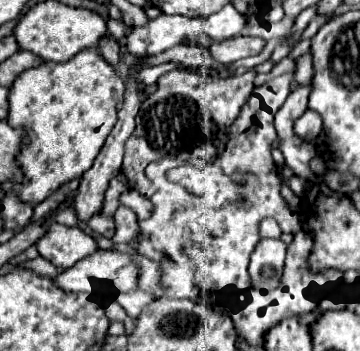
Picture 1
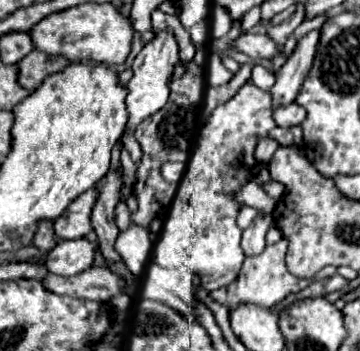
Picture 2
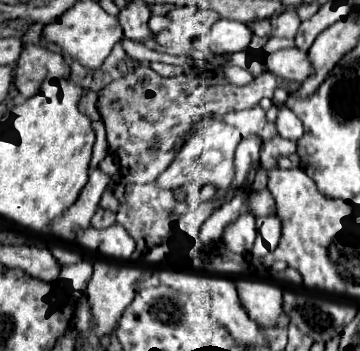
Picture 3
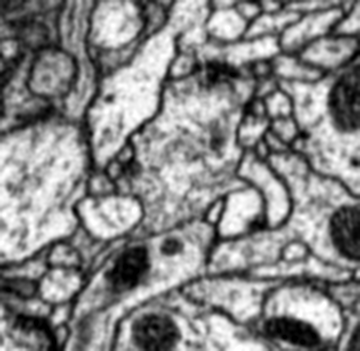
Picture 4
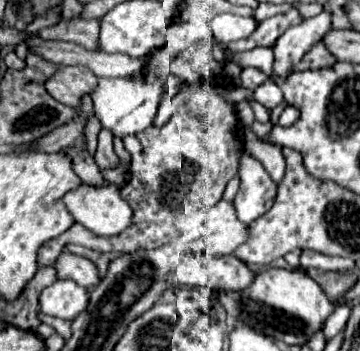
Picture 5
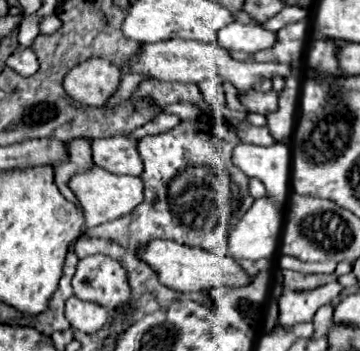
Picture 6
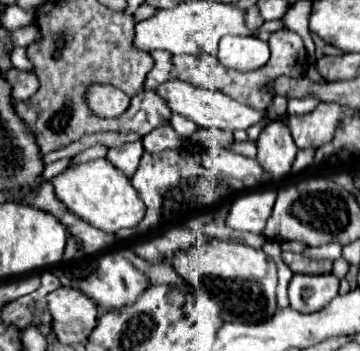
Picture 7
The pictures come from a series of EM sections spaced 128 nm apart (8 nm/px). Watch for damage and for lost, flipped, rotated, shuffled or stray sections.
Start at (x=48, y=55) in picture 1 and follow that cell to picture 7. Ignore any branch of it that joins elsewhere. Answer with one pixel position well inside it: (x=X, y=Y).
(x=196, y=28)

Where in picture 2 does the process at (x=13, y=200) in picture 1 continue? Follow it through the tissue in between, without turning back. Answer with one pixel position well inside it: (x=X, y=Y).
(x=43, y=239)

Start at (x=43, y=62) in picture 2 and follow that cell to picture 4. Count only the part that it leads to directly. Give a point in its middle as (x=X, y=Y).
(x=52, y=71)

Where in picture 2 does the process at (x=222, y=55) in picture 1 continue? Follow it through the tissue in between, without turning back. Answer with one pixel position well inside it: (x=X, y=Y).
(x=256, y=46)

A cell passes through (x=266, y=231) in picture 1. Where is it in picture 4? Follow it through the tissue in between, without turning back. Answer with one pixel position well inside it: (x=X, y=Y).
(x=243, y=213)

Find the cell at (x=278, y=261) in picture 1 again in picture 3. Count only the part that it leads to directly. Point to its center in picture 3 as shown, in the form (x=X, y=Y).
(x=269, y=230)

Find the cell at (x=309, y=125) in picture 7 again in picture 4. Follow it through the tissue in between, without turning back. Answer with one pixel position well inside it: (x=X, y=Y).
(x=286, y=130)

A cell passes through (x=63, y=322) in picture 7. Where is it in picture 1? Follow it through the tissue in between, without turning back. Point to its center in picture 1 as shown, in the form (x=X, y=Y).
(x=65, y=246)

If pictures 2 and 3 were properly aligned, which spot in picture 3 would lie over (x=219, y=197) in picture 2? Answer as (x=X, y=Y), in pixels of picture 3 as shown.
(x=224, y=215)

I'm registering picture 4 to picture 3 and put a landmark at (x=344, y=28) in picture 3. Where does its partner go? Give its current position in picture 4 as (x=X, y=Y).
(x=349, y=22)

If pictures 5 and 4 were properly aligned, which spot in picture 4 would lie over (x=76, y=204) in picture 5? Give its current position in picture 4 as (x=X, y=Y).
(x=79, y=202)

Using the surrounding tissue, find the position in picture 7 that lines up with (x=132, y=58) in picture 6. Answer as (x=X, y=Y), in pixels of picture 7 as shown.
(x=128, y=73)

